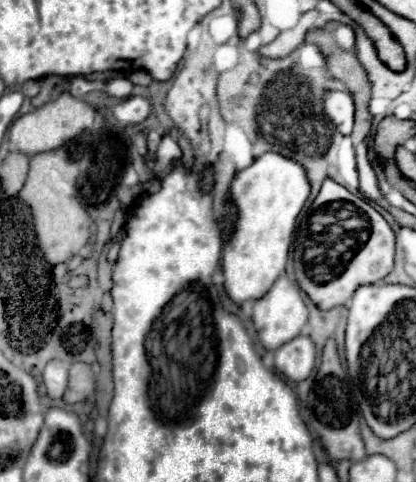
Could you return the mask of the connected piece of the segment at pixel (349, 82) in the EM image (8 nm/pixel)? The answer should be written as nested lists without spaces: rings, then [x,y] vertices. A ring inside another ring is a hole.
[[[327,23],[321,29],[313,29],[305,35],[305,41],[319,47],[319,51],[325,55],[327,71],[331,77],[341,81],[351,91],[355,101],[355,115],[371,115],[367,109],[371,97],[371,83],[367,79],[367,73],[357,61],[355,51],[343,51],[337,47],[331,35],[333,27],[337,27],[337,23]]]

